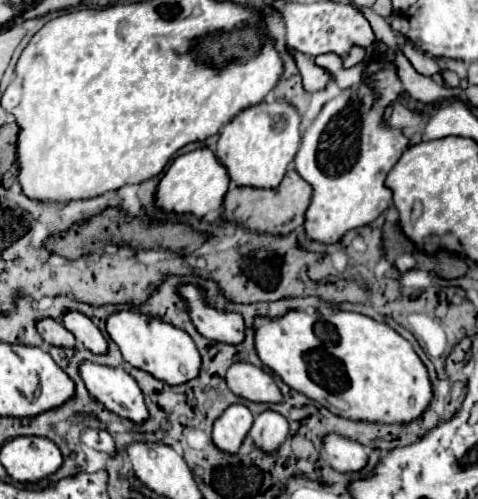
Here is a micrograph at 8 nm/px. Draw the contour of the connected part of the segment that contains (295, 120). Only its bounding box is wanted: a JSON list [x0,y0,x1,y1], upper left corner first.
[217,101,301,189]

